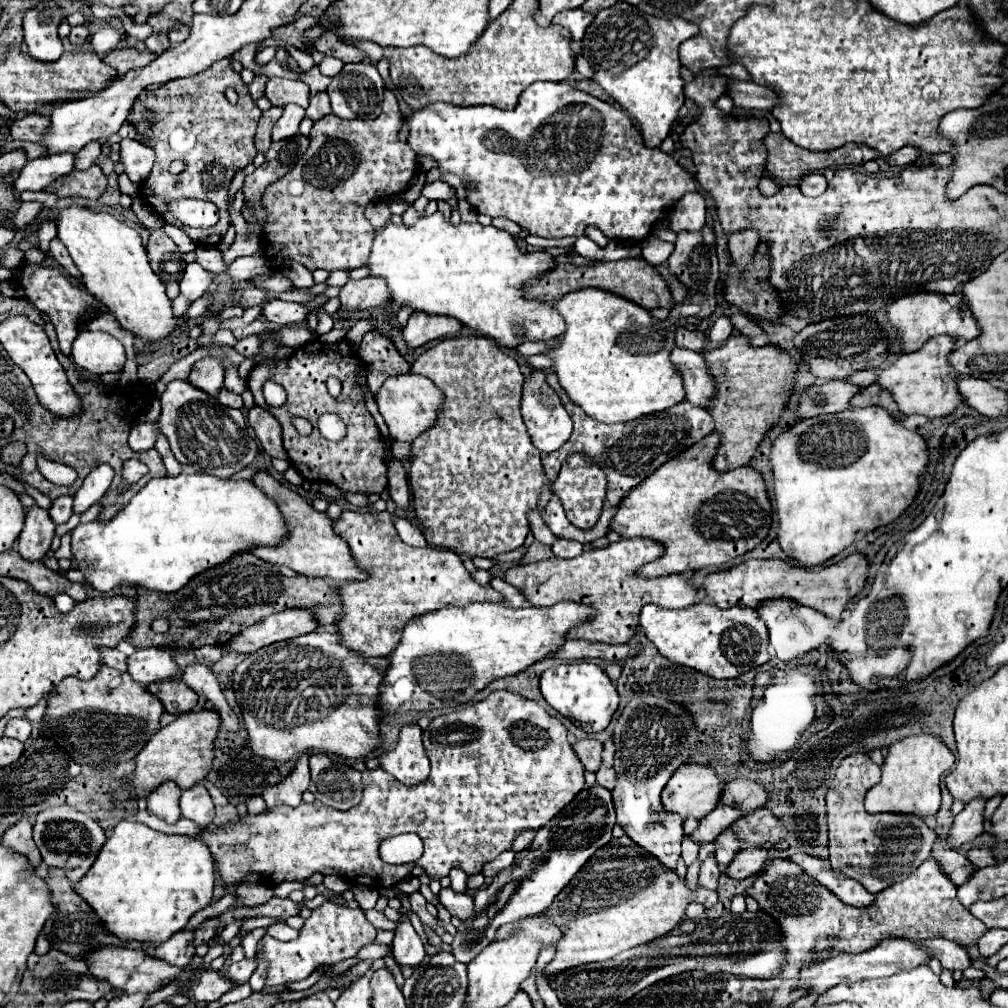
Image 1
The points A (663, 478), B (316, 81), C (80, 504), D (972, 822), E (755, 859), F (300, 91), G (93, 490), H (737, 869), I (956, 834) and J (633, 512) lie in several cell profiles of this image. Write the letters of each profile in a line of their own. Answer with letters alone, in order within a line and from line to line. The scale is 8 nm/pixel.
A J
B
C G
D I
E H
F

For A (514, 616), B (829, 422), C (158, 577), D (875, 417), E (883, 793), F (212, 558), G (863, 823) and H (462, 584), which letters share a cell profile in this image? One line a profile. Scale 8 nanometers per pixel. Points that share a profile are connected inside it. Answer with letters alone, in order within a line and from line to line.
A
B D
C F
E
G
H

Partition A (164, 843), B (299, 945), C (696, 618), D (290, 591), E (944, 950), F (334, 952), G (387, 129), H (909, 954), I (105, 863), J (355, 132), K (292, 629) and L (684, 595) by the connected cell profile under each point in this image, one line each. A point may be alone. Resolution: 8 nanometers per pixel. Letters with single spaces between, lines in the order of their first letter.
A I
B F
C
D
E
G J
H
K
L

